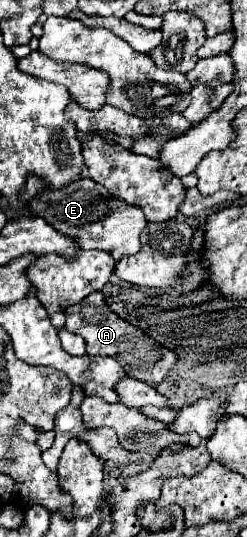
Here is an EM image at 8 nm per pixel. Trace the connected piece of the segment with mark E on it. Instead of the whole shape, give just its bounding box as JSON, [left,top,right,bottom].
[28,178,146,260]

